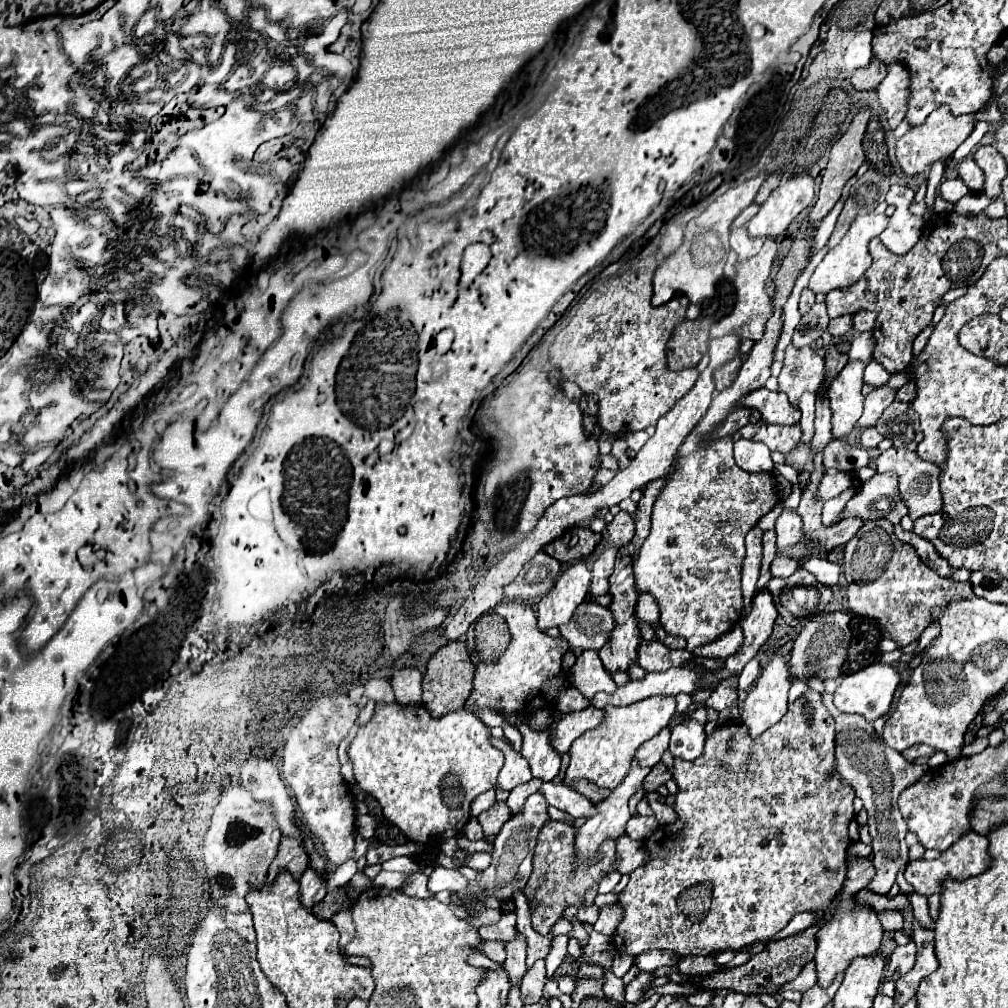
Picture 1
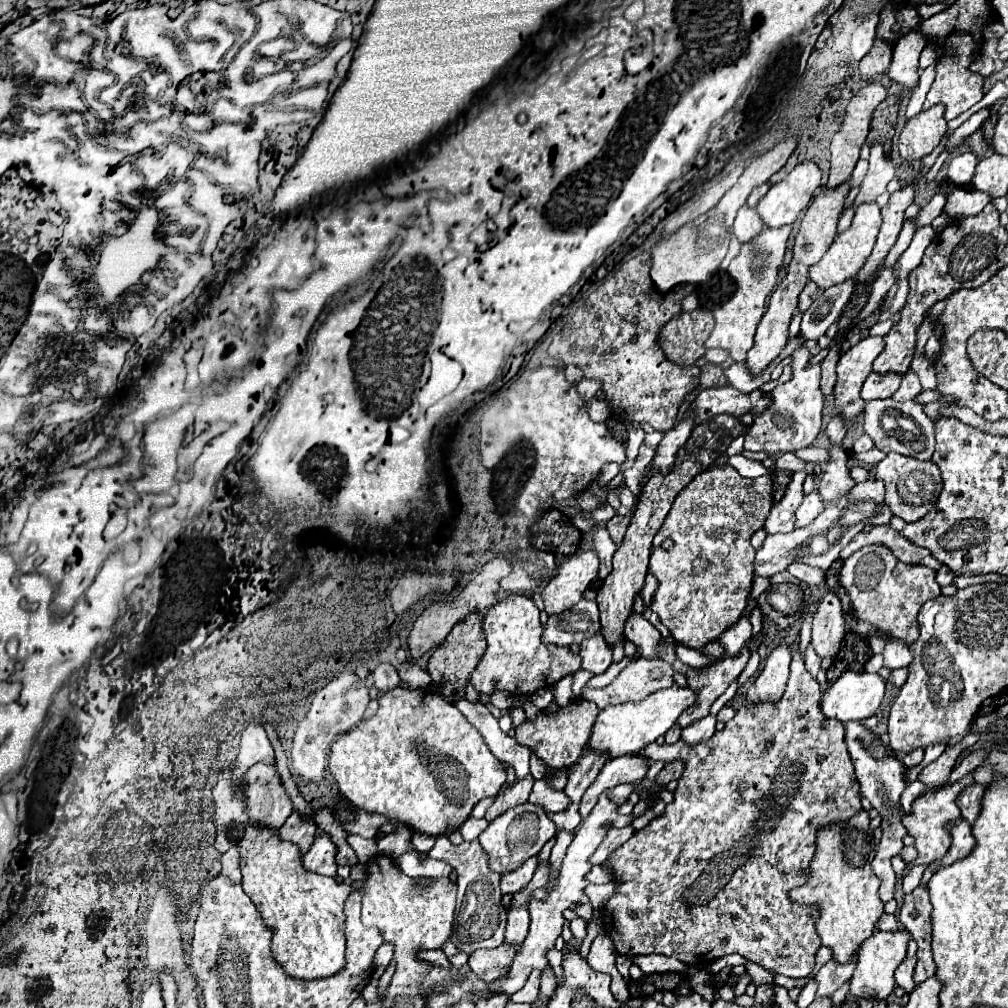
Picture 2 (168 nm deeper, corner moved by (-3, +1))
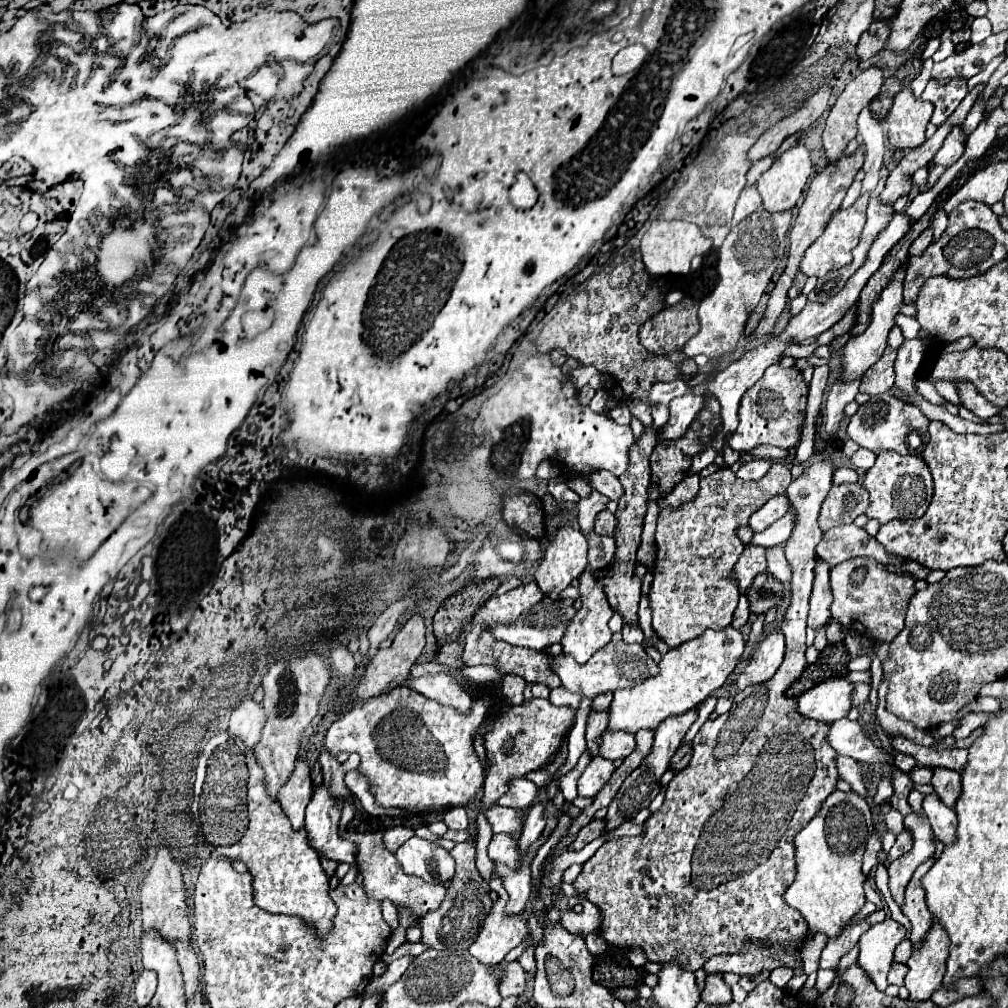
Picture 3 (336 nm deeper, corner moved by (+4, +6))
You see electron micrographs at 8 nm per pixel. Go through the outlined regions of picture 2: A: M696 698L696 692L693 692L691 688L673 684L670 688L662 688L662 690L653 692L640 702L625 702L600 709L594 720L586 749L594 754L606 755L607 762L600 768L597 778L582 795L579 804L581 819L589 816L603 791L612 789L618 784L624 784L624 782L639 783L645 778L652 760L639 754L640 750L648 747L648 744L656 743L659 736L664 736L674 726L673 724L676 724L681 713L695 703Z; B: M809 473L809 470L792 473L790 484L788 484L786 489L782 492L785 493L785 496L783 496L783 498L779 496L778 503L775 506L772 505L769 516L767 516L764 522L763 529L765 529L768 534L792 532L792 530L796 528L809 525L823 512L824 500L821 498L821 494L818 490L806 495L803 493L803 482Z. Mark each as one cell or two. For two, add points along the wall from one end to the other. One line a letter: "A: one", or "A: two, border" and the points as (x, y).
A: two, border (638, 753), (626, 753), (615, 758), (607, 758)
B: two, border (804, 495), (795, 513), (794, 525), (796, 527)

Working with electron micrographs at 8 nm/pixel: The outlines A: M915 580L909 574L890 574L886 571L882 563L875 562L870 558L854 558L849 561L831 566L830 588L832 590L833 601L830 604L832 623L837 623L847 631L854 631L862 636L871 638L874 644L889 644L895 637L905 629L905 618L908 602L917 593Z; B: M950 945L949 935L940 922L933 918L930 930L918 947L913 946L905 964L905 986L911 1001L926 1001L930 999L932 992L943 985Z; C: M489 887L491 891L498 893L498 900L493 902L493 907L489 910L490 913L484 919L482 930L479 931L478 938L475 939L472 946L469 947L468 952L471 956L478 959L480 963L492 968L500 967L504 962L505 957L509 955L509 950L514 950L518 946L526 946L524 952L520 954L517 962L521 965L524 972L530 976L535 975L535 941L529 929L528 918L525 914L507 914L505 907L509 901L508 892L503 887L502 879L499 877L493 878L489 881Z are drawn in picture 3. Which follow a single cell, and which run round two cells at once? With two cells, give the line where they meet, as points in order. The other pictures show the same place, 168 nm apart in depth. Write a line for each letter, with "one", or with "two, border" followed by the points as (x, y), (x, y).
A: one
B: one
C: one

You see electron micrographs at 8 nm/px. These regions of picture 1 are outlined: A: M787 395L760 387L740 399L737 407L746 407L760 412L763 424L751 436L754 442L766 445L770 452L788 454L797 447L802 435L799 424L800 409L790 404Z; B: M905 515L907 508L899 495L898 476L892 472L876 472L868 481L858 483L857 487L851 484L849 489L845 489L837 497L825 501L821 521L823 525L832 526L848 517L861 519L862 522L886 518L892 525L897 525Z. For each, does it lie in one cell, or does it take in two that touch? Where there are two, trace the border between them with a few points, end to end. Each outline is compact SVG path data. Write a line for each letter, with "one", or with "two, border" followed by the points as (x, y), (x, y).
A: two, border (763, 422), (789, 425), (798, 424)
B: two, border (857, 487), (844, 505), (838, 516), (839, 519)

